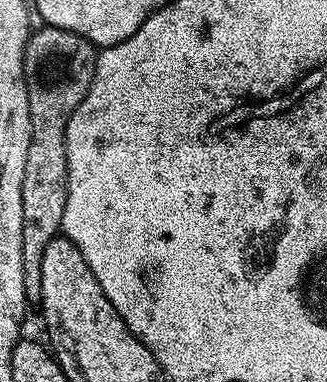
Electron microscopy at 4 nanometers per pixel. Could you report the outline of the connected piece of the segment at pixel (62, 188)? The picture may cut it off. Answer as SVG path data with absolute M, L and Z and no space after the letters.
M40 25L28 36L24 50L24 80L26 97L30 101L30 149L26 153L26 177L22 177L22 261L24 262L24 292L28 303L39 304L42 281L42 253L50 240L62 231L62 217L68 196L68 162L66 161L66 129L74 109L86 97L96 68L97 48L86 37L73 31Z

